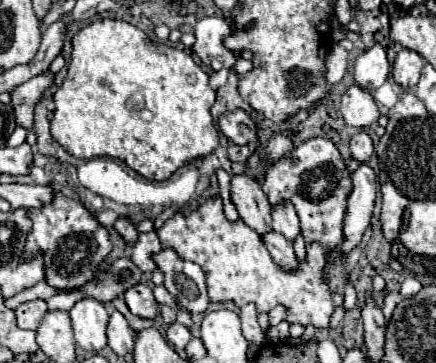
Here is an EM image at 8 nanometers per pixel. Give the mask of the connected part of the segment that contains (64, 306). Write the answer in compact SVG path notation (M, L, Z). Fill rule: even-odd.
M77 290L77 292L63 292L63 294L57 294L57 296L51 298L51 308L69 311L71 310L71 306L73 306L79 298L83 298L83 296L85 296L85 294L81 294L79 290Z

